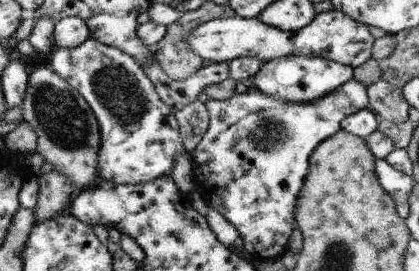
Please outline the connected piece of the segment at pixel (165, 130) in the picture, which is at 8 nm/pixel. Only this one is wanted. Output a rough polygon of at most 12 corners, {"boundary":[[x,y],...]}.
{"boundary":[[89,35],[46,62],[99,123],[99,180],[171,174],[185,143],[137,59]]}

